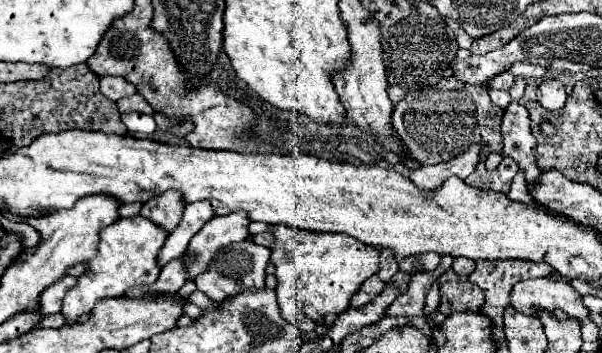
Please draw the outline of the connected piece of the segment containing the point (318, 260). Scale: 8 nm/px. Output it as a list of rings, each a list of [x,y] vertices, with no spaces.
[[[281,223],[269,225],[269,231],[275,237],[275,243],[271,247],[271,263],[275,265],[275,277],[277,277],[277,301],[283,317],[297,325],[301,333],[311,333],[317,327],[317,321],[323,317],[339,315],[349,307],[349,299],[355,291],[359,291],[361,283],[377,273],[379,267],[379,249],[369,247],[357,239],[351,239],[349,235],[315,235],[311,231],[293,231],[291,227],[281,227]]]

